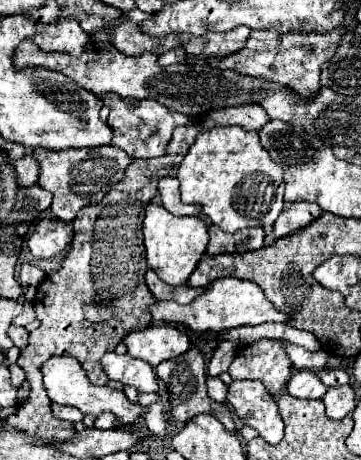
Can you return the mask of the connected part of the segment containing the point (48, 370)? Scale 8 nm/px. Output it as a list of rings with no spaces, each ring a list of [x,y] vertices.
[[[69,356],[49,358],[43,364],[43,370],[41,372],[43,372],[47,394],[49,394],[49,398],[53,402],[63,404],[63,406],[75,406],[83,414],[93,414],[93,416],[99,416],[103,412],[111,412],[115,416],[115,428],[133,426],[137,422],[137,418],[143,414],[143,406],[131,402],[121,390],[111,390],[109,386],[93,386],[87,380],[85,370],[81,368],[81,364],[75,358],[69,358]]]

